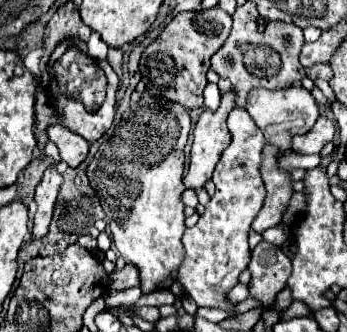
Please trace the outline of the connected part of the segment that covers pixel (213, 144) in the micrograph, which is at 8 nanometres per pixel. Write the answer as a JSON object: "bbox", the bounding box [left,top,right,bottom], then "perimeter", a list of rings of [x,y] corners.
{"bbox":[183,94,235,188],"perimeter":[[[225,94],[221,98],[221,106],[217,112],[205,110],[195,124],[193,144],[189,154],[189,170],[183,178],[187,188],[203,188],[205,182],[211,180],[215,164],[221,158],[225,146],[229,146],[229,130],[227,130],[227,114],[235,108],[235,94]]]}

